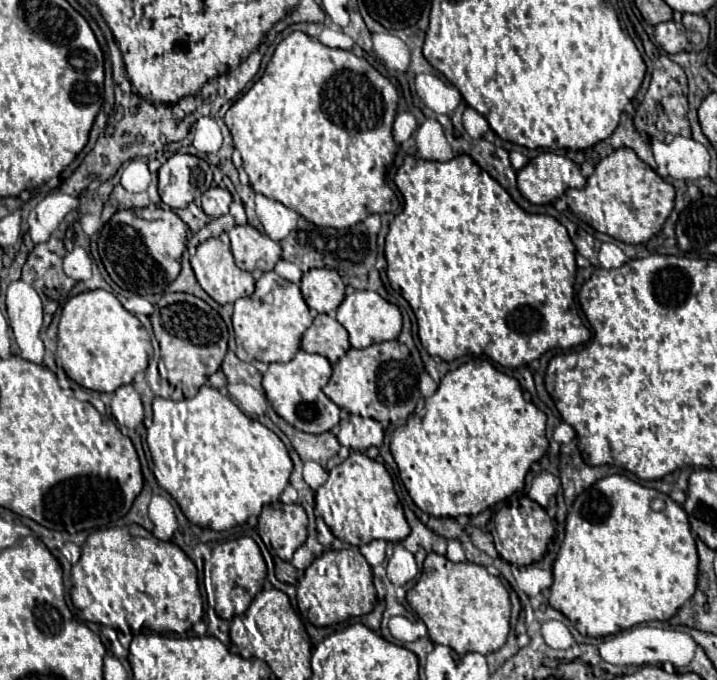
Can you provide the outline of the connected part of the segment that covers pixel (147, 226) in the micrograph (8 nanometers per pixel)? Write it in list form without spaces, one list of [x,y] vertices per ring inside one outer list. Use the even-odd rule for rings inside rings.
[[[149,205],[142,209],[120,209],[112,215],[108,223],[104,223],[98,235],[98,253],[108,275],[118,287],[132,291],[136,295],[162,293],[180,273],[180,261],[186,249],[186,231],[188,225],[171,209],[165,211],[158,205]]]

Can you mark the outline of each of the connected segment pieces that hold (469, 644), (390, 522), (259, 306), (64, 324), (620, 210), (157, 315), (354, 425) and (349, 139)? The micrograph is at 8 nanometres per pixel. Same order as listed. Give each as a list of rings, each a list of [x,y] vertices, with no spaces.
[[[430,553],[424,561],[422,577],[408,591],[406,599],[412,605],[412,609],[418,613],[418,617],[424,621],[424,625],[428,627],[428,637],[434,643],[452,647],[460,655],[470,653],[470,651],[488,655],[492,651],[498,651],[506,643],[506,637],[508,637],[508,631],[510,631],[508,591],[506,591],[506,587],[502,585],[502,581],[498,577],[488,575],[486,567],[480,567],[480,565],[468,563],[468,561],[466,563],[452,563],[452,561],[448,561],[446,557],[442,557],[438,553]]]
[[[352,453],[344,463],[336,465],[328,481],[316,491],[316,511],[330,527],[334,537],[350,545],[366,545],[374,539],[402,541],[410,535],[402,505],[394,493],[394,483],[386,467],[364,453]]]
[[[268,271],[256,281],[256,291],[250,297],[238,299],[234,303],[232,325],[236,333],[238,359],[284,363],[298,353],[302,333],[312,325],[312,315],[300,293],[300,287],[278,277],[274,271]]]
[[[108,291],[80,293],[62,307],[57,330],[57,364],[72,381],[90,391],[112,393],[122,385],[130,385],[136,373],[146,371],[150,349],[150,335],[138,317],[128,313]]]
[[[628,147],[616,149],[604,157],[588,177],[584,189],[568,189],[564,193],[570,211],[578,219],[600,233],[608,233],[618,241],[634,245],[646,243],[660,233],[664,221],[674,209],[674,197],[674,187],[666,183],[654,169],[650,169],[650,165],[638,159],[638,155]]]
[[[166,293],[162,299],[154,305],[154,313],[150,315],[154,335],[160,343],[161,359],[158,363],[159,374],[170,385],[182,389],[184,397],[194,397],[202,385],[208,383],[208,377],[220,369],[220,363],[226,355],[226,343],[228,343],[228,329],[218,311],[214,311],[206,301],[188,295],[188,293]]]
[[[342,413],[340,419],[340,433],[338,441],[344,447],[350,447],[354,451],[366,451],[368,447],[380,447],[384,439],[384,429],[374,419],[364,419],[360,415]]]
[[[292,31],[276,47],[276,51],[274,51],[274,55],[272,55],[266,71],[262,73],[262,77],[252,85],[252,89],[248,93],[244,93],[226,111],[224,123],[230,129],[234,147],[242,155],[244,171],[248,173],[252,189],[256,193],[262,193],[262,195],[266,195],[266,197],[270,197],[274,201],[280,201],[282,205],[294,209],[296,213],[300,213],[302,217],[306,217],[314,225],[326,225],[326,227],[342,229],[342,227],[350,227],[350,225],[356,225],[356,223],[364,221],[372,213],[390,213],[390,211],[398,209],[398,205],[400,205],[396,193],[386,183],[386,169],[388,169],[390,163],[394,163],[394,157],[398,153],[398,145],[392,139],[392,123],[394,123],[396,107],[398,107],[398,91],[396,91],[396,87],[384,75],[380,75],[364,57],[356,57],[352,51],[326,47],[318,39],[308,37],[304,31]]]

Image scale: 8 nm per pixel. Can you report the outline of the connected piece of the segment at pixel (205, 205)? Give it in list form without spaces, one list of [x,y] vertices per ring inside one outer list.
[[[218,185],[210,187],[204,195],[202,195],[202,209],[206,215],[210,217],[220,217],[228,213],[228,207],[232,203],[232,195],[228,189],[222,189]]]

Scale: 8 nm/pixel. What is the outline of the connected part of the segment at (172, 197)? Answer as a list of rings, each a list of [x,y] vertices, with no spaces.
[[[172,155],[158,171],[158,193],[172,207],[186,207],[210,185],[210,167],[194,155]]]

